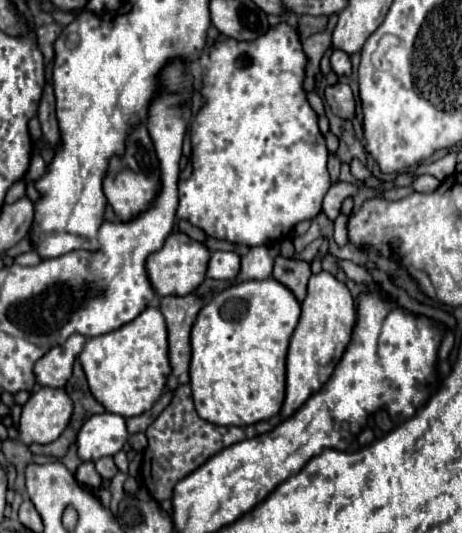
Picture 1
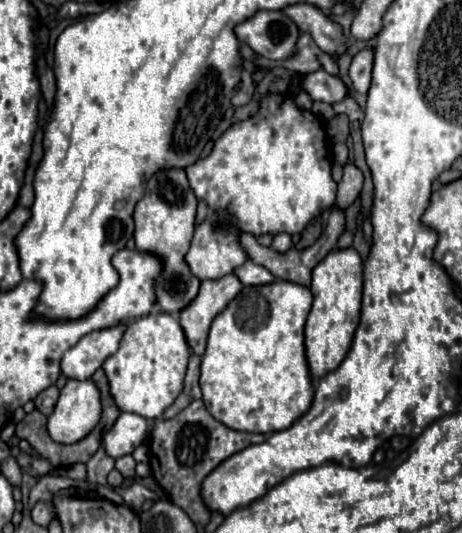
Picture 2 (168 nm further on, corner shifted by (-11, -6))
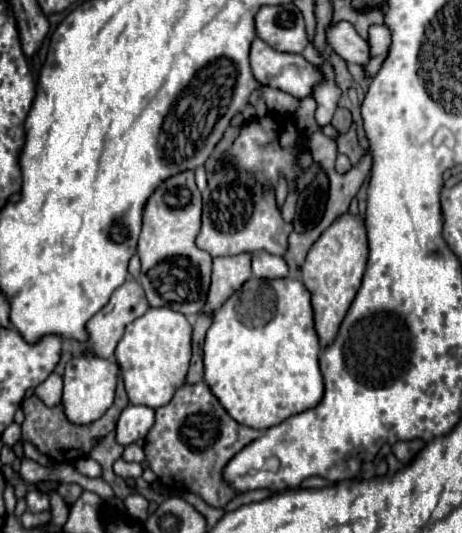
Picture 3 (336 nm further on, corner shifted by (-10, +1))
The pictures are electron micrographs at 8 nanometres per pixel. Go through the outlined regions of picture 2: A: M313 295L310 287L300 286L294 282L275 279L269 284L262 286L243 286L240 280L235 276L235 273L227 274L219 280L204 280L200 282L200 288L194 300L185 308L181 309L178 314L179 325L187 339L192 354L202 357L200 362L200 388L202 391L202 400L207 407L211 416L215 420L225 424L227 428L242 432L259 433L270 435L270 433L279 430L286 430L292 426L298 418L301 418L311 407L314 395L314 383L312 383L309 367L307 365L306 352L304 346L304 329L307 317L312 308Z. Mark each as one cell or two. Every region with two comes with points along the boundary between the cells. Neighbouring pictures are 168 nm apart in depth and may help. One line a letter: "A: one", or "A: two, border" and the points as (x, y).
A: two, border (244, 286), (210, 323), (202, 356)

